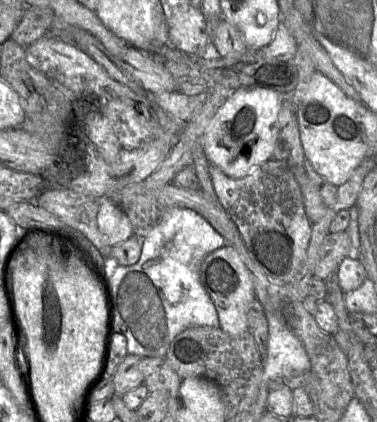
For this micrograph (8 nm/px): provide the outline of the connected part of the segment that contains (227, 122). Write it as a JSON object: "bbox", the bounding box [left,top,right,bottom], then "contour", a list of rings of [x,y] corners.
{"bbox":[202,88,280,178],"contour":[[[239,88],[224,100],[206,128],[202,147],[209,162],[232,178],[243,178],[273,158],[279,136],[280,96],[266,88]]]}

